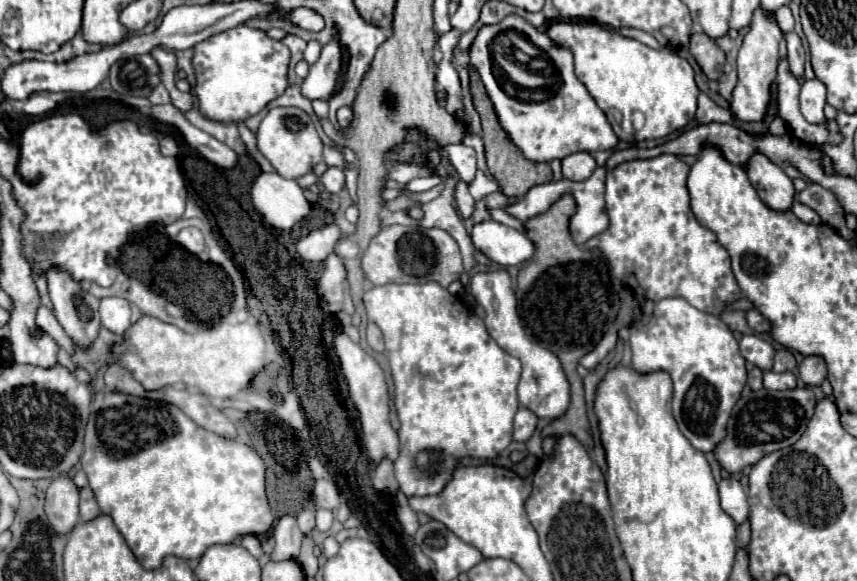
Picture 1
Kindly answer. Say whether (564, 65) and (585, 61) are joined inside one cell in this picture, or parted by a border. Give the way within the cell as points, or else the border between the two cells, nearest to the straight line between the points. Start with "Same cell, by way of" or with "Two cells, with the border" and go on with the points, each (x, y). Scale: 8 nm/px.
Two cells, with the border (546, 31), (549, 38), (556, 45), (566, 46), (572, 51), (576, 77), (584, 83), (588, 93), (590, 93), (594, 100)

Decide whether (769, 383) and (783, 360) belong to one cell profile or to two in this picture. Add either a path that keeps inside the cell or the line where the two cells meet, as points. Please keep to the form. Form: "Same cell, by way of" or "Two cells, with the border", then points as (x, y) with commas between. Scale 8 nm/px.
Two cells, with the border (772, 370), (774, 370), (776, 373), (796, 371)

